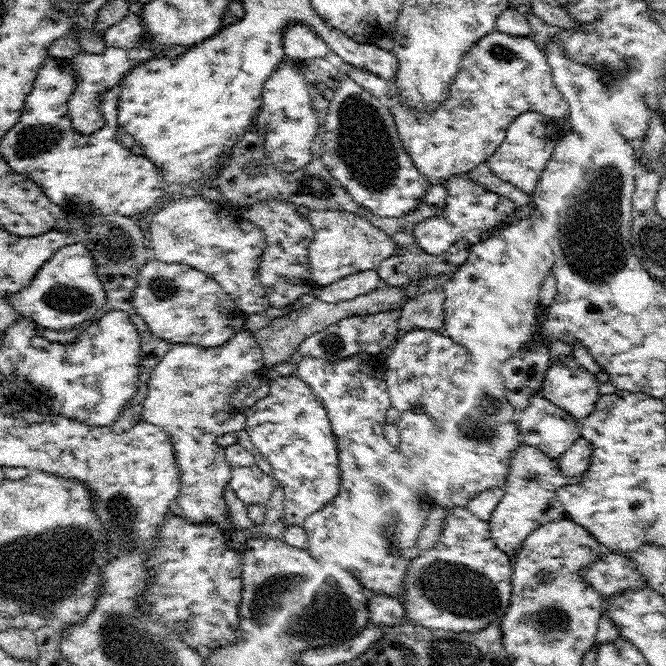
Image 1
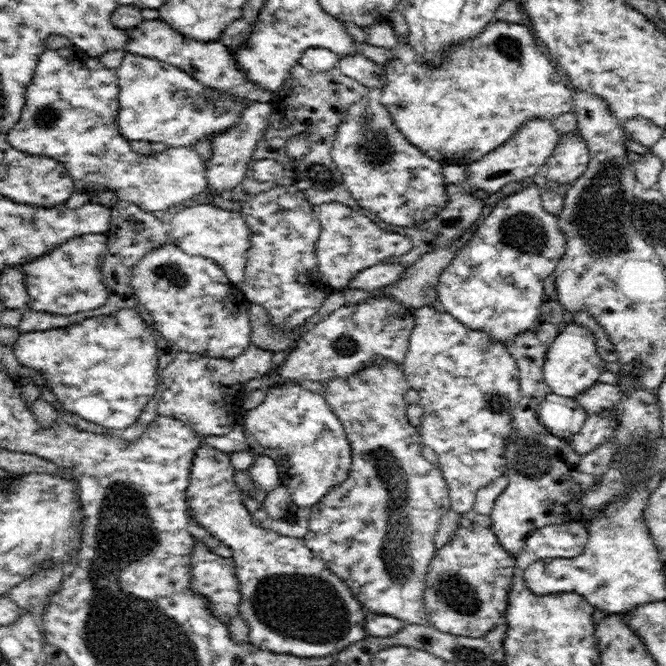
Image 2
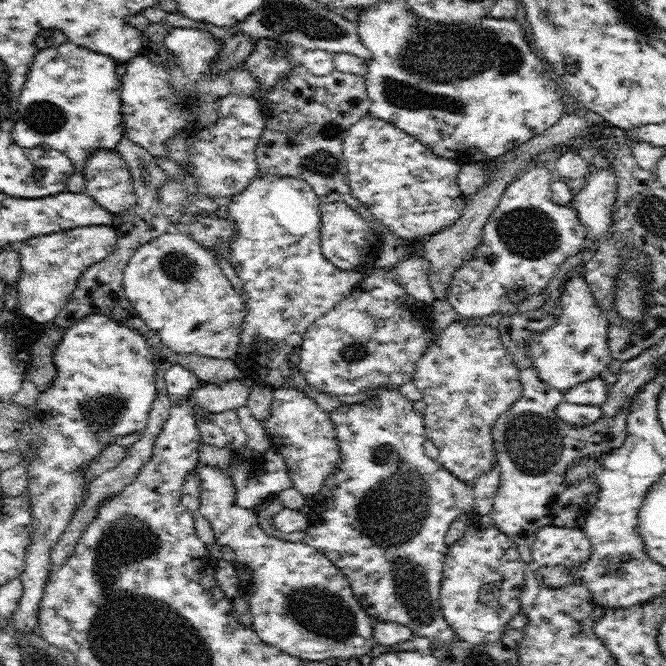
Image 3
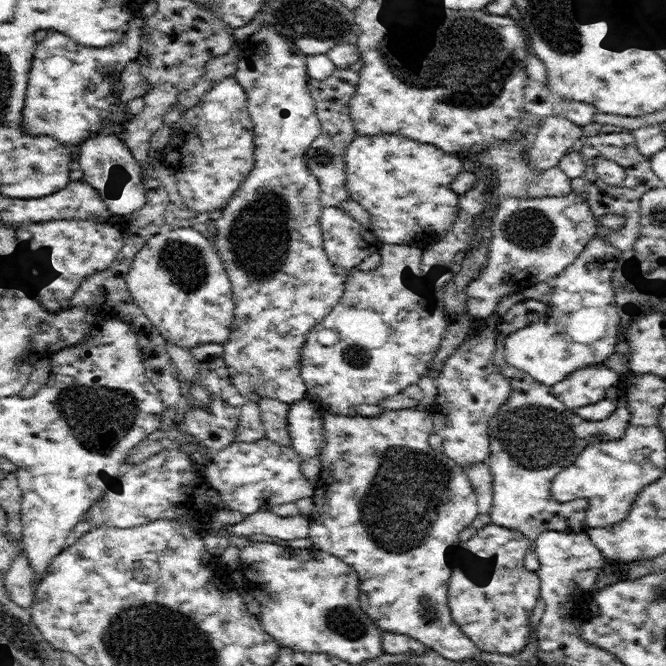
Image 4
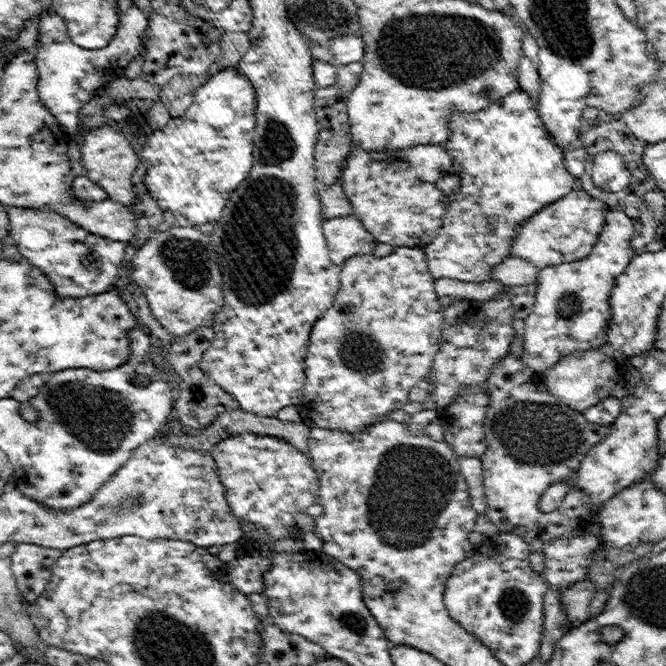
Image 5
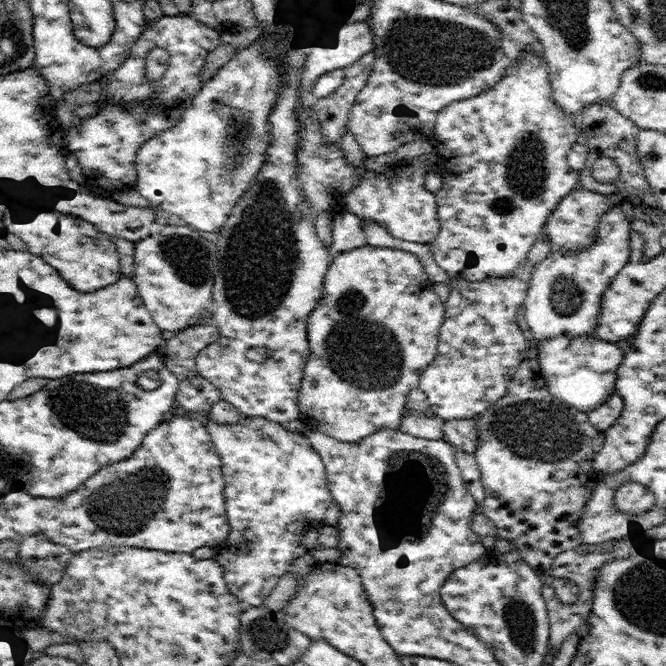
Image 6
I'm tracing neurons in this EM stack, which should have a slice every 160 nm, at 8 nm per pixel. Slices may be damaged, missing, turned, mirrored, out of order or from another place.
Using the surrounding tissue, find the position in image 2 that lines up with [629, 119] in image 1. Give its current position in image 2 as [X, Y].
[626, 119]

